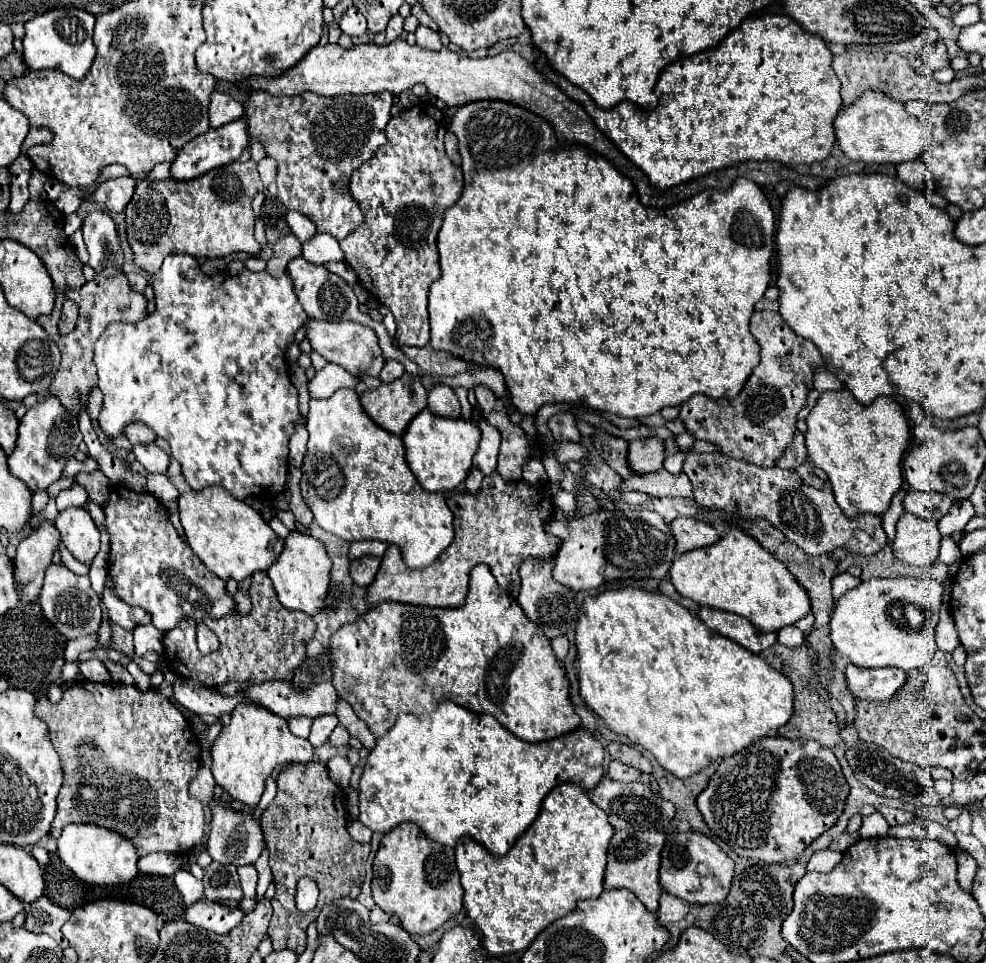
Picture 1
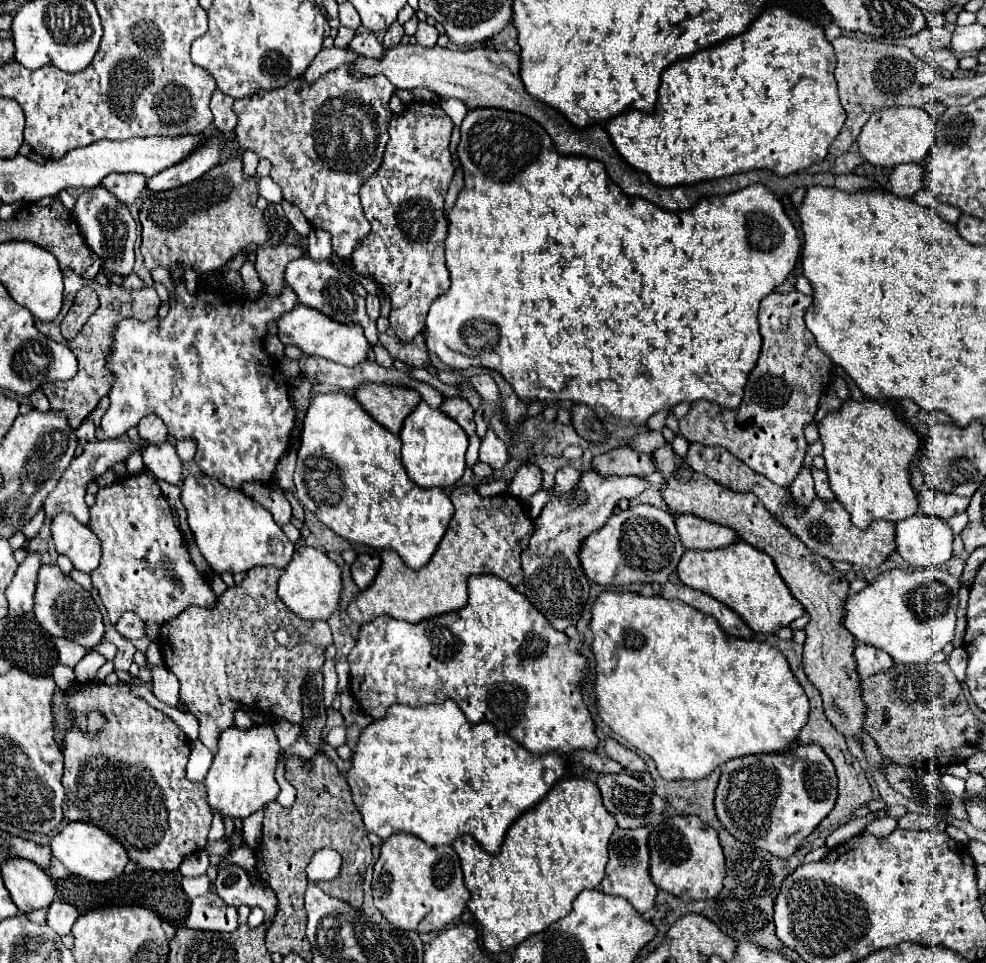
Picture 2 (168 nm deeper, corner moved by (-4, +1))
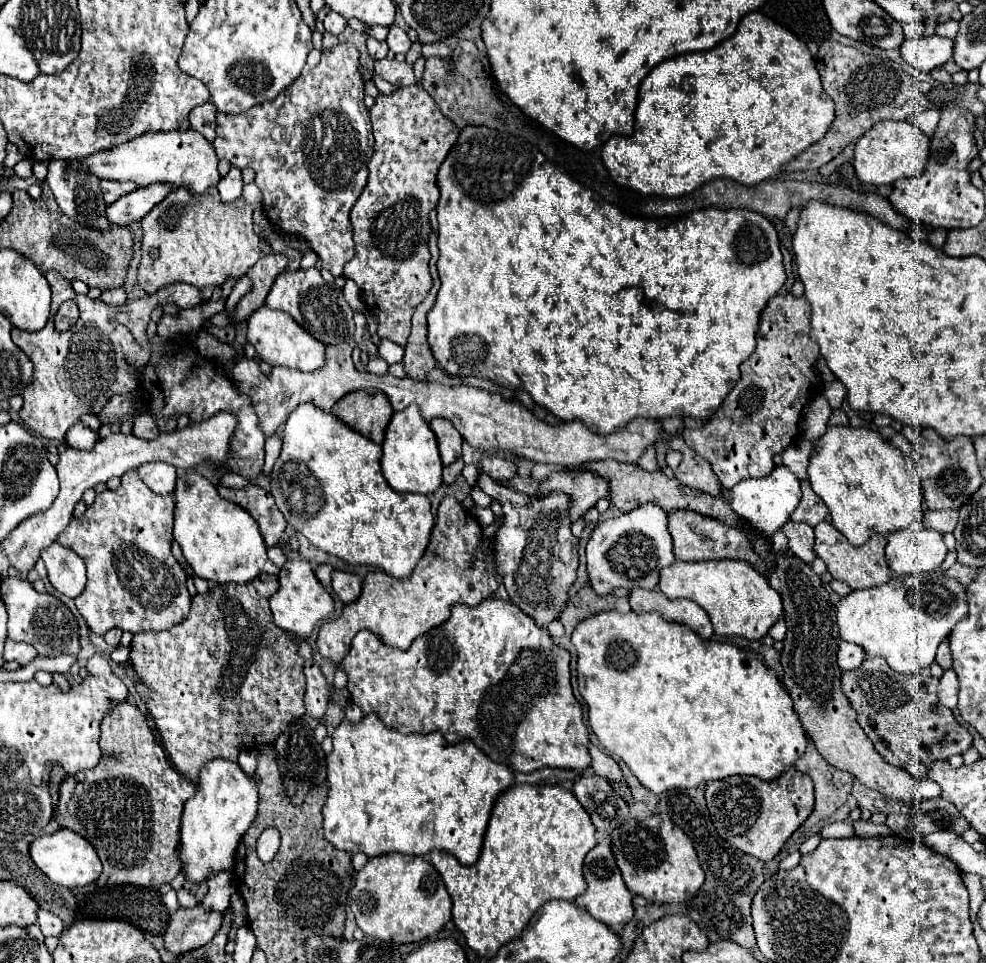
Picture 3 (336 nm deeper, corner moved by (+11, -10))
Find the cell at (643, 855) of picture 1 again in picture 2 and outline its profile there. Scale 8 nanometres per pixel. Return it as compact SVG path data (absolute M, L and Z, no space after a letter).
M646 827L638 829L616 829L610 837L608 851L610 851L610 861L606 867L606 877L602 879L602 891L610 895L620 895L628 899L638 913L646 913L654 907L656 903L656 893L658 887L652 883L650 877L650 851L648 851L648 835L650 831Z

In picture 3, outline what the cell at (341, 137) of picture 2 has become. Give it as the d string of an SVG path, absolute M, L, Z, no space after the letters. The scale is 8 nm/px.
M339 42L323 50L321 62L315 68L305 68L275 100L257 104L243 114L217 114L213 140L219 158L229 160L239 170L253 168L257 172L255 184L263 192L263 208L271 224L301 236L333 276L343 276L343 266L355 254L349 212L367 184L367 164L373 156L369 110L363 104L363 78L357 68L359 50L349 42Z

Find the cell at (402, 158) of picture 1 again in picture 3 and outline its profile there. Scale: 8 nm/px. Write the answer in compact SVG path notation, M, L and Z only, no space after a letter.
M421 86L399 88L389 96L379 94L375 104L369 110L373 136L375 136L375 154L371 156L369 178L367 184L351 210L353 224L353 240L355 240L355 256L345 264L345 276L353 278L361 290L361 296L367 308L377 316L381 338L387 338L399 346L407 344L411 332L411 316L417 302L423 302L427 292L431 290L431 274L429 274L429 212L437 206L439 188L435 184L439 166L447 158L451 146L459 138L459 128L437 110L437 104Z

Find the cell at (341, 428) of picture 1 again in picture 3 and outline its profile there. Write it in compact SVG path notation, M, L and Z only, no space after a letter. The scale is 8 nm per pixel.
M299 404L289 414L281 440L281 456L271 472L271 494L287 524L303 534L313 546L347 564L373 566L393 578L411 576L429 544L433 528L431 504L423 494L395 492L385 482L379 466L381 446L351 430L333 414L325 414L311 404Z

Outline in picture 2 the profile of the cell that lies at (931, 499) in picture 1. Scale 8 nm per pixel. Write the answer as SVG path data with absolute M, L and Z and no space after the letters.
M926 489L922 493L918 493L918 507L922 513L926 515L934 515L940 519L948 519L956 513L964 513L968 509L970 499L966 497L958 497L958 495L948 495L942 491L932 491Z

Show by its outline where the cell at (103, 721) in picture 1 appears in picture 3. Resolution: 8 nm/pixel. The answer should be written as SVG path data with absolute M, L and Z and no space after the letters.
M123 702L115 706L101 724L101 748L105 750L105 760L91 772L81 772L75 778L67 778L59 790L59 806L55 820L61 828L69 828L81 834L97 850L103 872L97 880L99 886L117 886L133 884L151 890L159 890L163 884L169 884L179 872L181 862L177 862L179 846L179 824L181 812L187 798L197 792L197 786L183 778L167 760L165 750L155 740L153 730L147 724L147 718L139 712L137 706Z

